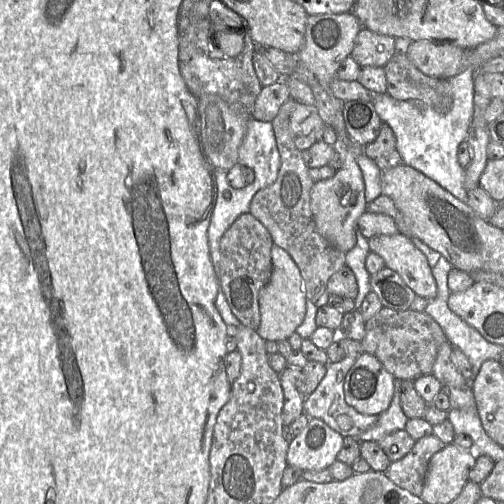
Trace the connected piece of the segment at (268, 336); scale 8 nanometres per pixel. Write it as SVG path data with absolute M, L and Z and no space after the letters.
M273 244L271 258L270 280L259 292L260 325L257 332L266 341L278 342L288 339L303 322L307 297L301 272L289 253Z

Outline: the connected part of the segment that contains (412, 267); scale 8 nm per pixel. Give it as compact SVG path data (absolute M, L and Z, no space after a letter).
M401 232L393 235L380 235L368 239L370 251L381 256L386 267L397 272L403 281L417 296L431 300L437 295L437 284L432 274L427 257L412 242L411 238Z

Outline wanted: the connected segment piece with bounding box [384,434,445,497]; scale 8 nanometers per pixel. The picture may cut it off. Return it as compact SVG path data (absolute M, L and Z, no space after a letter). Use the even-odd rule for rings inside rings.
M433 434L425 436L415 441L411 451L403 458L391 462L384 473L394 484L420 497L430 460L444 446Z

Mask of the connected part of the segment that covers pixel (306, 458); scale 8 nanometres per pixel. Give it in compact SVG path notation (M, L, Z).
M309 418L307 426L289 444L288 466L302 471L321 471L337 458L343 438L322 420Z

